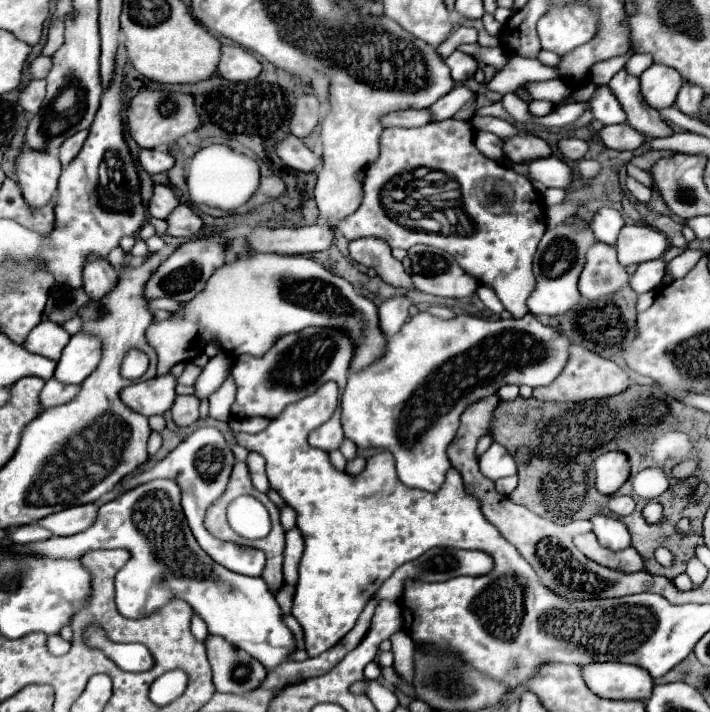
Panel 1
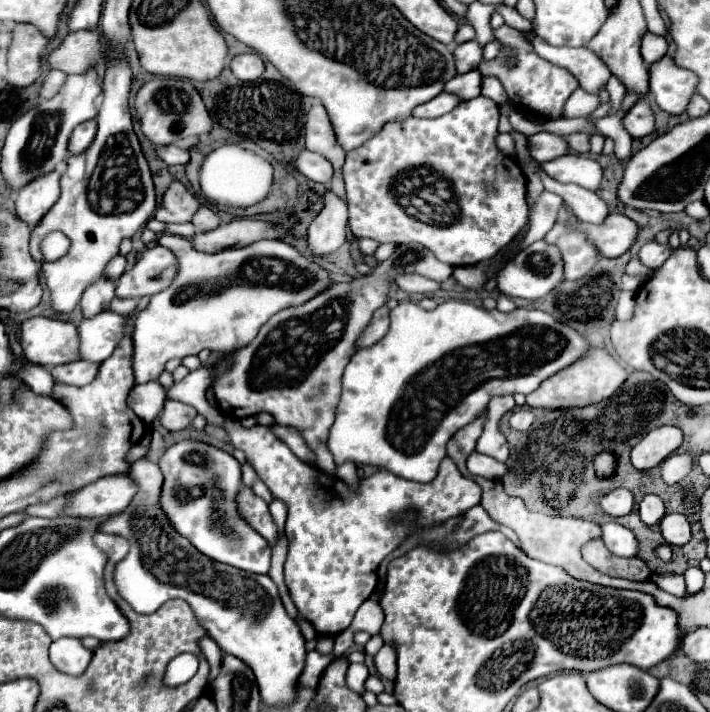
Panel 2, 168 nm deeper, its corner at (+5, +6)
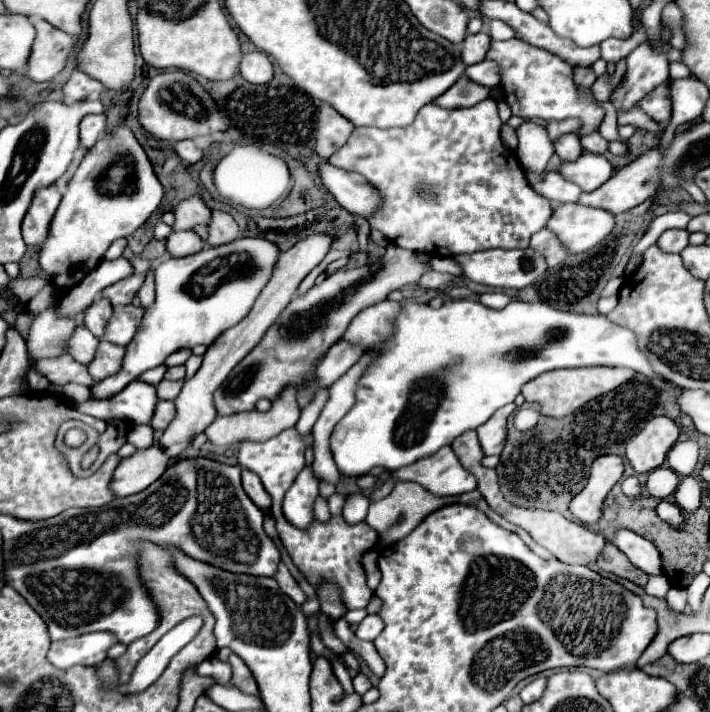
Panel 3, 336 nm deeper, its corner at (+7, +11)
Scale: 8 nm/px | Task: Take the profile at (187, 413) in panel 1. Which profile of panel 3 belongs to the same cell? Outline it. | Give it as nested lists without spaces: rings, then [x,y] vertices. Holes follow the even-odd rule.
[[[159,401],[157,409],[155,409],[155,415],[153,415],[153,419],[151,419],[149,425],[155,431],[165,431],[167,425],[173,421],[173,417],[175,417],[175,405],[173,405],[173,401]]]

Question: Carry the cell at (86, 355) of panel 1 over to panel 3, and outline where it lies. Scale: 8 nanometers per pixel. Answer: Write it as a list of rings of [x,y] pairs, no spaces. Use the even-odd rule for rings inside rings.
[[[135,305],[113,307],[113,317],[111,317],[101,341],[109,341],[115,345],[129,345],[141,327],[143,313],[145,313],[145,309],[135,307]]]

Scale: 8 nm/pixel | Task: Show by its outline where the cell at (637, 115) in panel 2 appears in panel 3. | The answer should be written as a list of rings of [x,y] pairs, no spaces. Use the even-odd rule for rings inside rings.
[[[665,81],[663,85],[659,85],[657,89],[653,89],[653,93],[647,93],[639,105],[643,107],[643,111],[657,123],[667,121],[671,117],[671,101],[669,101],[669,81]],[[663,89],[663,93],[661,93]],[[663,95],[663,97],[661,97]]]

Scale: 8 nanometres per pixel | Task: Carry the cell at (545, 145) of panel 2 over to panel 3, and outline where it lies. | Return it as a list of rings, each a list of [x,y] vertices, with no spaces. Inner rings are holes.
[[[573,133],[563,135],[561,139],[555,141],[555,153],[557,153],[563,161],[575,161],[575,159],[583,153],[581,143],[579,143],[579,137],[573,135]]]

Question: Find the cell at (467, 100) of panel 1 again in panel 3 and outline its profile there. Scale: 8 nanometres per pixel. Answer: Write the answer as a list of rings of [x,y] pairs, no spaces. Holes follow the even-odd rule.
[[[489,59],[467,67],[465,75],[469,79],[473,79],[475,83],[481,83],[481,85],[487,85],[487,87],[499,85],[499,65],[495,61],[489,61]]]

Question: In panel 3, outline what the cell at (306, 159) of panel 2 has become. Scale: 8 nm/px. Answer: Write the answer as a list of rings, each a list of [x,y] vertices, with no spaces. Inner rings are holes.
[[[321,163],[319,173],[323,185],[331,191],[331,195],[345,211],[369,219],[383,205],[383,201],[379,201],[381,191],[369,185],[369,181],[365,181],[365,177],[361,177],[359,173],[345,171],[329,163]]]

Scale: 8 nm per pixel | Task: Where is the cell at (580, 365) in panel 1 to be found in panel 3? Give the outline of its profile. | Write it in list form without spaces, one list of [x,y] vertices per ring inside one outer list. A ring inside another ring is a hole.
[[[583,367],[583,369],[555,369],[547,371],[533,381],[525,383],[521,389],[521,395],[525,401],[537,401],[543,409],[543,415],[547,417],[567,417],[587,401],[613,391],[615,387],[623,385],[625,381],[633,379],[635,371],[623,369],[623,367]]]

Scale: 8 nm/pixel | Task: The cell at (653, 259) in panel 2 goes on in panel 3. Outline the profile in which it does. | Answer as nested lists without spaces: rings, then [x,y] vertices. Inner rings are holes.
[[[669,229],[659,237],[657,245],[667,253],[681,253],[681,249],[685,249],[689,245],[689,231]]]

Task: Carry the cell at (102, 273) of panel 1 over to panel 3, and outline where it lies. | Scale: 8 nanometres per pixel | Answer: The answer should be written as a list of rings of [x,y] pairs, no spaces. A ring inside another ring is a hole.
[[[99,297],[97,301],[93,301],[93,305],[85,311],[85,327],[99,339],[103,337],[105,325],[109,323],[109,317],[113,313],[113,307],[109,305],[107,299]]]

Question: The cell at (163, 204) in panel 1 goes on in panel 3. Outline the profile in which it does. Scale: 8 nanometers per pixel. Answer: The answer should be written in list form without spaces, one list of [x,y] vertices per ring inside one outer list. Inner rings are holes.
[[[189,197],[181,201],[175,209],[175,231],[187,231],[193,229],[195,225],[209,225],[209,213],[211,209],[203,203],[201,197]]]

